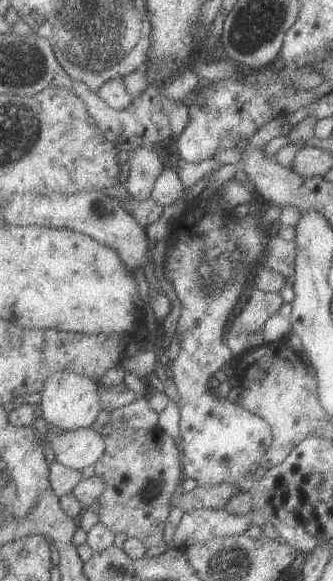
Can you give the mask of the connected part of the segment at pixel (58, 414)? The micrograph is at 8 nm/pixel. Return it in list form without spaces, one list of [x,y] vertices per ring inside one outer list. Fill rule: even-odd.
[[[66,370],[57,372],[43,393],[43,421],[53,424],[64,431],[76,431],[82,428],[92,428],[99,420],[103,410],[103,398],[97,379]]]

